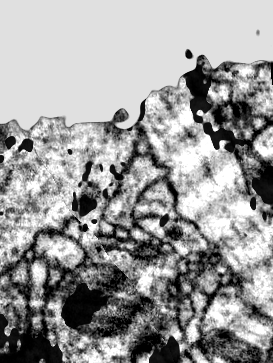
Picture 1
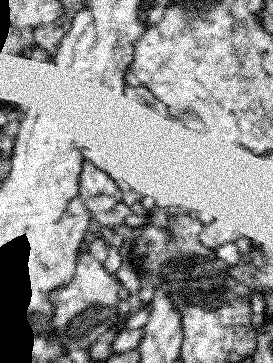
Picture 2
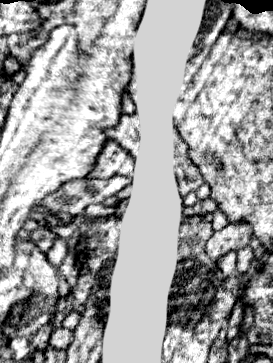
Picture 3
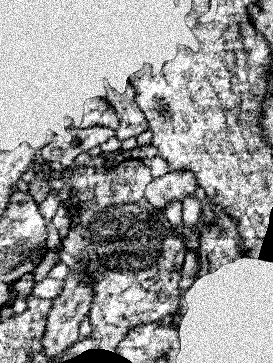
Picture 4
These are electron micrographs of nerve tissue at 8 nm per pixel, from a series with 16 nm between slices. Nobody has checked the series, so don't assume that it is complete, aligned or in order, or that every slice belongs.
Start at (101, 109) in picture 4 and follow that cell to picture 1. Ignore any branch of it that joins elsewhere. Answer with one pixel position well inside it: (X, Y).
(158, 201)

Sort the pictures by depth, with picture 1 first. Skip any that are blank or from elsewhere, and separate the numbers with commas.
1, 4, 3, 2

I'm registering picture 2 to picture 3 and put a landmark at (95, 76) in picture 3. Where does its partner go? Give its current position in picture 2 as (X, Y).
(106, 56)

